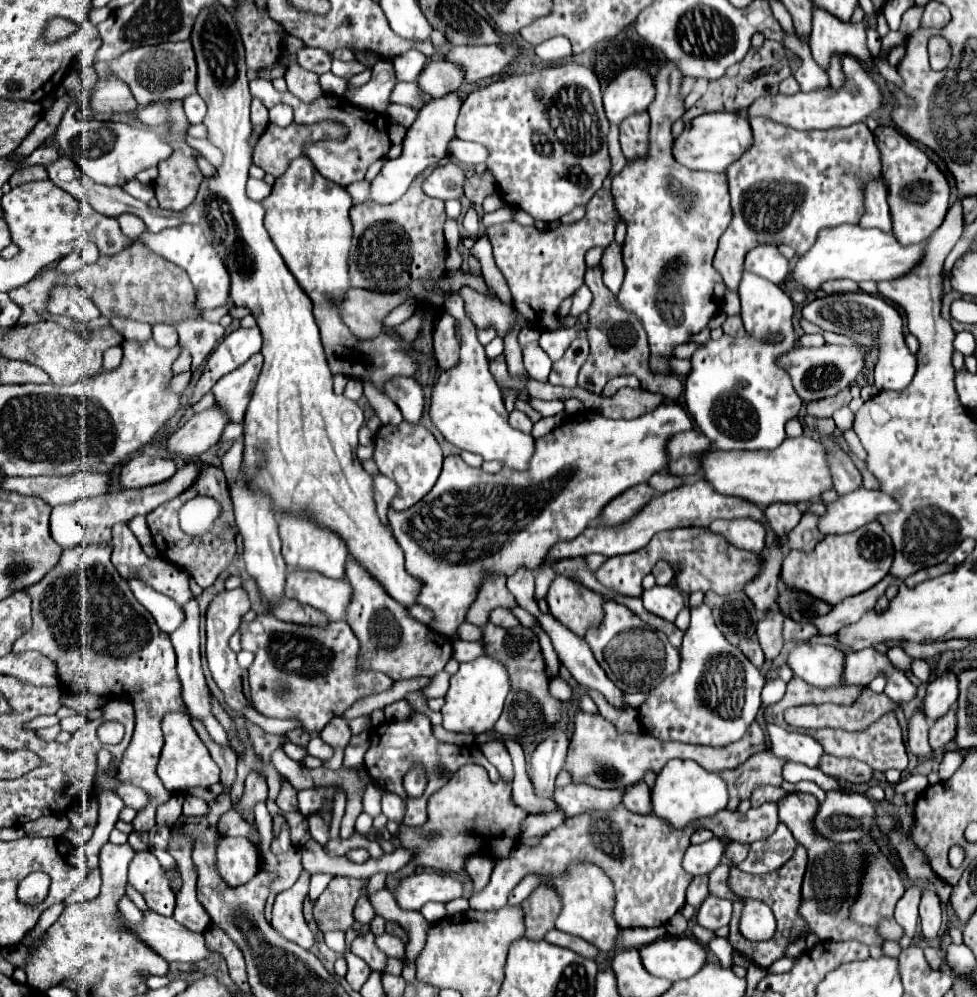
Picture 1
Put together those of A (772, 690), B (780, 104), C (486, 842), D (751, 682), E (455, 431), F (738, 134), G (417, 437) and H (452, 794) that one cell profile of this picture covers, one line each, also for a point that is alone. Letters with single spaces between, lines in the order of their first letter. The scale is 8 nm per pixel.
A
B
C H
D
E
F
G

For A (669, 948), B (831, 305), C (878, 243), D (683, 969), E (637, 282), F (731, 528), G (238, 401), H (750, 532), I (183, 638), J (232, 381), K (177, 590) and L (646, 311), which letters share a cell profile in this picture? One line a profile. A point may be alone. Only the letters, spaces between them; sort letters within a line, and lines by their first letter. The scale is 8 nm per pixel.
A D
B
C
E L
F H
G J
I
K

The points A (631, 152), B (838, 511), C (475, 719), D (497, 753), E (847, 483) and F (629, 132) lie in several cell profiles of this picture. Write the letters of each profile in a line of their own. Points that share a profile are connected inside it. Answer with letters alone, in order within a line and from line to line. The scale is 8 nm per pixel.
A F
B
C
D
E

